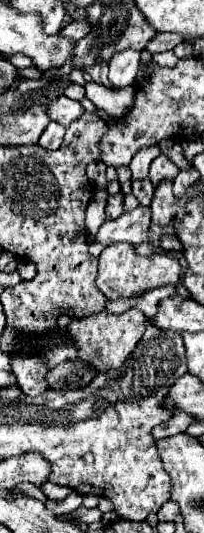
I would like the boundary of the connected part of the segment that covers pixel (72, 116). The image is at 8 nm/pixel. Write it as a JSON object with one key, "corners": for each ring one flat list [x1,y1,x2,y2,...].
{"corners":[[65,95,57,97,49,107,47,107,47,115,51,117,51,121,61,123,63,127,69,127,71,121,75,121,79,117,79,113,83,113,85,109,81,107,79,101,67,99]]}

